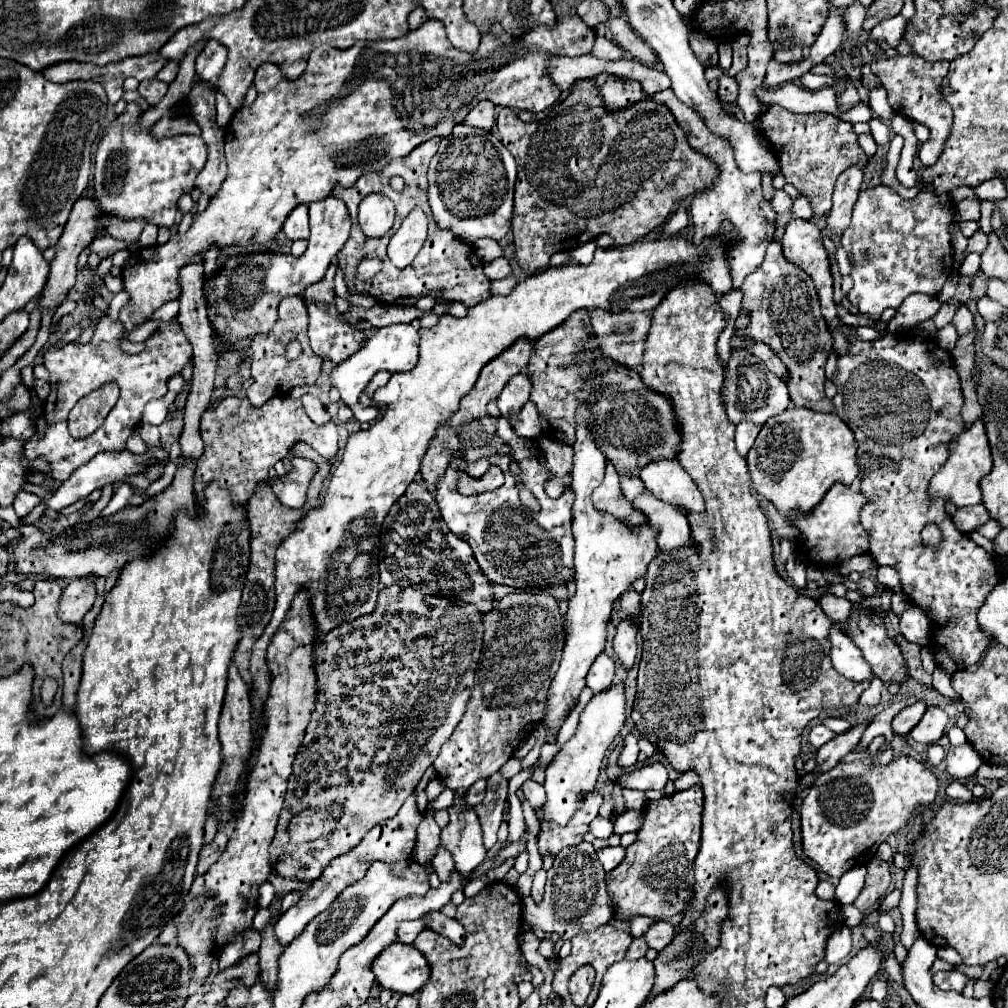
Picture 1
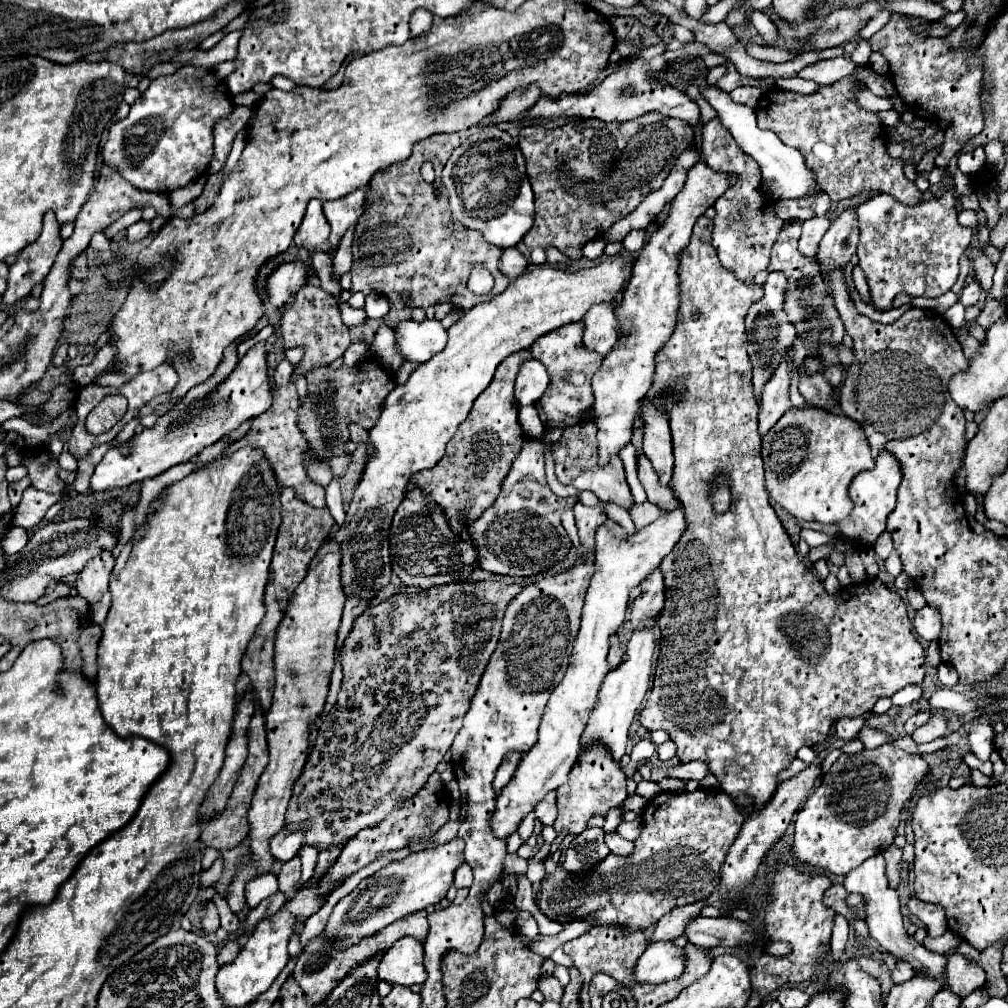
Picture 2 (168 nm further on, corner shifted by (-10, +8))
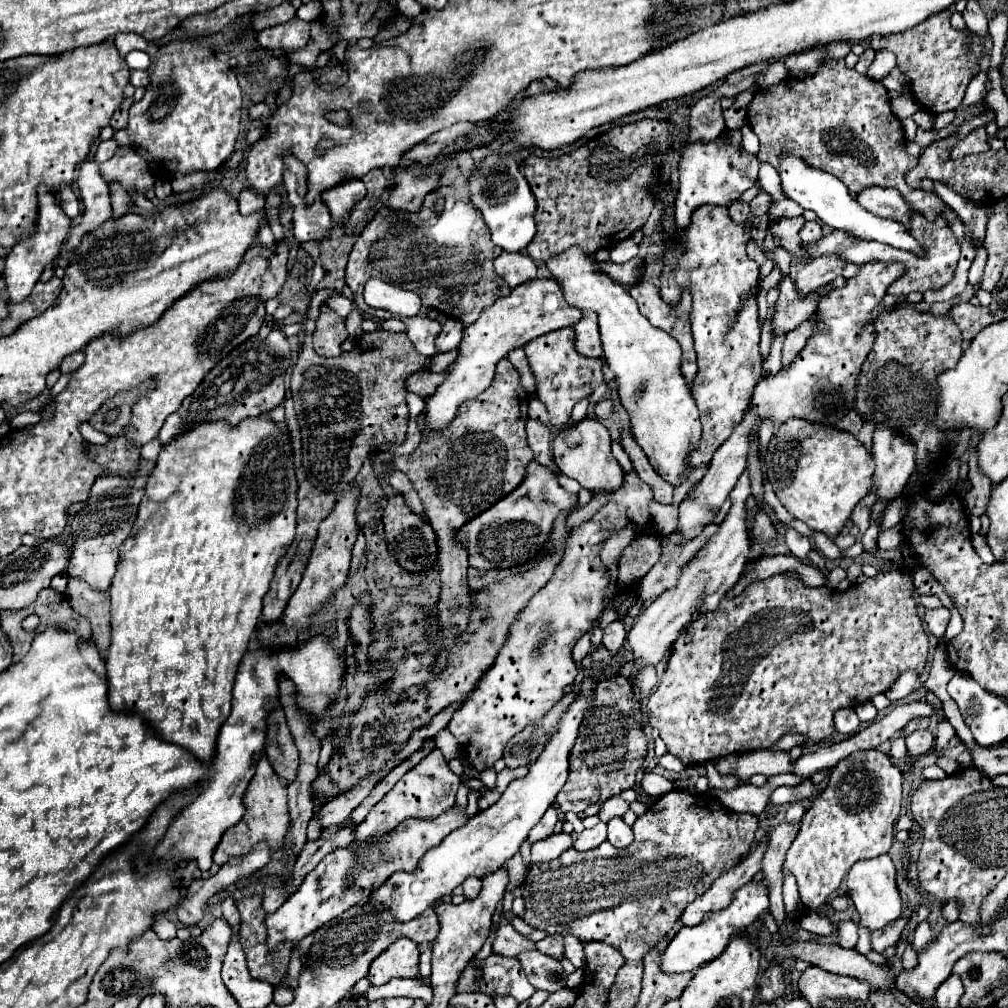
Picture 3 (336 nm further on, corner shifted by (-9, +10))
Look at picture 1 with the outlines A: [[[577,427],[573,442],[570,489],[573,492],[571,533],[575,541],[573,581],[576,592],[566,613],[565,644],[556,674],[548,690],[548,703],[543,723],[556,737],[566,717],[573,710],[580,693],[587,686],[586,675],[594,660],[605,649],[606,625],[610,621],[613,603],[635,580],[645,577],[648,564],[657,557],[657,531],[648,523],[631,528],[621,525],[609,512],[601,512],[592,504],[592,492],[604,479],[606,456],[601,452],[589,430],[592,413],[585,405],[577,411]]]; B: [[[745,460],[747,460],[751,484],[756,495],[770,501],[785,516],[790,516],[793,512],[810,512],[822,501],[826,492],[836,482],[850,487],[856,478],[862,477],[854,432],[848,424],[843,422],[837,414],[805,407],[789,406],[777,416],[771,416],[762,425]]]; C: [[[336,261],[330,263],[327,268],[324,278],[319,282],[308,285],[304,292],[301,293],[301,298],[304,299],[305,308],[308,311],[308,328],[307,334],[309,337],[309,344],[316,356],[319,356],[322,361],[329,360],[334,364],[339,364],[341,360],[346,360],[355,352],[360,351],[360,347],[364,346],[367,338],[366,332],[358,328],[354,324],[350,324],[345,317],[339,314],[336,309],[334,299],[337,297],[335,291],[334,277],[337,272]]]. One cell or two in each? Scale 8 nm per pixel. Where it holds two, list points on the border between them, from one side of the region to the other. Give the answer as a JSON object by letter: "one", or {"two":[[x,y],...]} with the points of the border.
{"A":"one","B":"one","C":"one"}

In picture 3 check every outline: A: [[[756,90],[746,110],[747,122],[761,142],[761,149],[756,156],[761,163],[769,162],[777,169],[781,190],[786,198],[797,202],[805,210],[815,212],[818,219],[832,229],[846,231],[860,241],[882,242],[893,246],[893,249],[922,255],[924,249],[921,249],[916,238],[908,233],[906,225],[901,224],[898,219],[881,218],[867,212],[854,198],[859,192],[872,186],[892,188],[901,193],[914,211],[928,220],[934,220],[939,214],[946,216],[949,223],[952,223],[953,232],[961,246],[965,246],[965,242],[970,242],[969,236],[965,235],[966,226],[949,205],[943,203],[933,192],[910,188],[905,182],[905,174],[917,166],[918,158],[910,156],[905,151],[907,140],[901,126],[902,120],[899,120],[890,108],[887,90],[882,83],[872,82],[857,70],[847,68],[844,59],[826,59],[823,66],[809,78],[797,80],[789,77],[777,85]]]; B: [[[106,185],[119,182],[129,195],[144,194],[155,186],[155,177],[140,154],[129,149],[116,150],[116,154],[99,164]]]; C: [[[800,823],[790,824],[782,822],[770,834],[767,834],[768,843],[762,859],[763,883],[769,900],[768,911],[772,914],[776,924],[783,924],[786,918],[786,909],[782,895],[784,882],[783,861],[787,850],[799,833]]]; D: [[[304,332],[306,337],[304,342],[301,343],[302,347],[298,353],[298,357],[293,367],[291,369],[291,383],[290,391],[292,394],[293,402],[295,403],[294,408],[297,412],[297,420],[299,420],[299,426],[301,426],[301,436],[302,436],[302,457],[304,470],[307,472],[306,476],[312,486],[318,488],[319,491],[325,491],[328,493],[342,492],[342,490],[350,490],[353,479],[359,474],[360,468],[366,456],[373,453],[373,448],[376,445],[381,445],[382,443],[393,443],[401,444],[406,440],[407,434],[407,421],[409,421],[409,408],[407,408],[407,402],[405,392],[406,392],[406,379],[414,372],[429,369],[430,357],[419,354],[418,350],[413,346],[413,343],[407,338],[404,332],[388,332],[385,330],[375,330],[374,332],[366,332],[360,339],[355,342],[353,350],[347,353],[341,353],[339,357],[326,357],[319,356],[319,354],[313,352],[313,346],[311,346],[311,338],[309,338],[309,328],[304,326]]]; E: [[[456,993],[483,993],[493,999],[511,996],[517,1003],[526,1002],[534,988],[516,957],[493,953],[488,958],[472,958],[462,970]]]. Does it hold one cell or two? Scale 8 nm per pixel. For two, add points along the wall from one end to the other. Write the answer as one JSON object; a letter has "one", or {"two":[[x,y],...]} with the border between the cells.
{"A":{"two":[[777,169],[777,155],[781,151],[794,153],[810,165],[836,176],[853,197]]},"B":"one","C":"one","D":"one","E":"one"}

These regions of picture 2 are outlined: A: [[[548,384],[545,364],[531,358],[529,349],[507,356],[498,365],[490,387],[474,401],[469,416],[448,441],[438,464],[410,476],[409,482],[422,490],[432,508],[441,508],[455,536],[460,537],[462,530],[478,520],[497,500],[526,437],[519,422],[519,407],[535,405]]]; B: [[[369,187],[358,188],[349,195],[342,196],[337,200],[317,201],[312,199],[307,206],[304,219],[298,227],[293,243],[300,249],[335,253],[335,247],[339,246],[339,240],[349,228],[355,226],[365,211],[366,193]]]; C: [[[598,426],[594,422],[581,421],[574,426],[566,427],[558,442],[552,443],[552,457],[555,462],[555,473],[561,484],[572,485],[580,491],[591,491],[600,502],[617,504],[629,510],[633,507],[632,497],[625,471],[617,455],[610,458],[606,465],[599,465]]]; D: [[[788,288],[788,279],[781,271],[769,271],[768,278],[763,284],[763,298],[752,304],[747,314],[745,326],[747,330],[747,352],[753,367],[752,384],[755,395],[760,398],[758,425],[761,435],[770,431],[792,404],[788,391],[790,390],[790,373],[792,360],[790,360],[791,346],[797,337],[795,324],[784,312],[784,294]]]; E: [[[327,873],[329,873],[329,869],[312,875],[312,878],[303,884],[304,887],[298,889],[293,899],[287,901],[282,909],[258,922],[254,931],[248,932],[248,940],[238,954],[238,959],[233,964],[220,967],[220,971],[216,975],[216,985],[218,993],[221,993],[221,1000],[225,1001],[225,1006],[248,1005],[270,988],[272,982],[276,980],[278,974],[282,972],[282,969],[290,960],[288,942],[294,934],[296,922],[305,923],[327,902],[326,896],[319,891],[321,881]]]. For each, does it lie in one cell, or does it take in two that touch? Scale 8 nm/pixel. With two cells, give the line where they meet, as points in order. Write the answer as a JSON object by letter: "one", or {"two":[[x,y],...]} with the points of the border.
{"A":{"two":[[530,358],[525,359],[520,364],[515,375],[514,397],[520,405]]},"B":{"two":[[323,201],[322,211],[330,227],[328,241],[334,247]]},"C":"one","D":{"two":[[790,348],[782,354],[779,363],[765,382],[759,396]]},"E":"one"}

